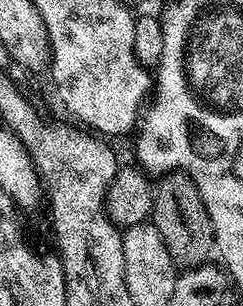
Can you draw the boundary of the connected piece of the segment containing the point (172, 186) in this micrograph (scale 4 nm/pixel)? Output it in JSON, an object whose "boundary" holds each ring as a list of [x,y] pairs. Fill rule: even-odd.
{"boundary":[[[170,173],[161,178],[162,186],[153,190],[154,205],[152,222],[159,231],[160,239],[170,250],[173,262],[190,260],[195,266],[205,265],[215,252],[214,228],[212,219],[204,207],[204,199],[200,199],[200,191],[195,188],[190,177],[183,173]],[[194,237],[194,249],[182,245],[182,241],[190,241]]]}

